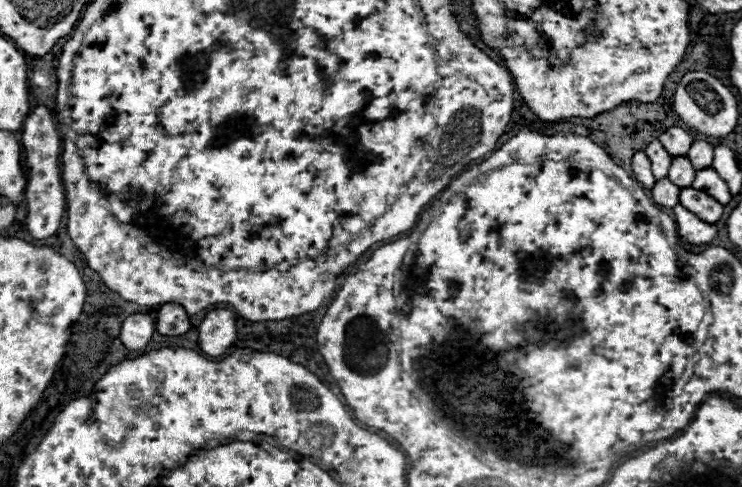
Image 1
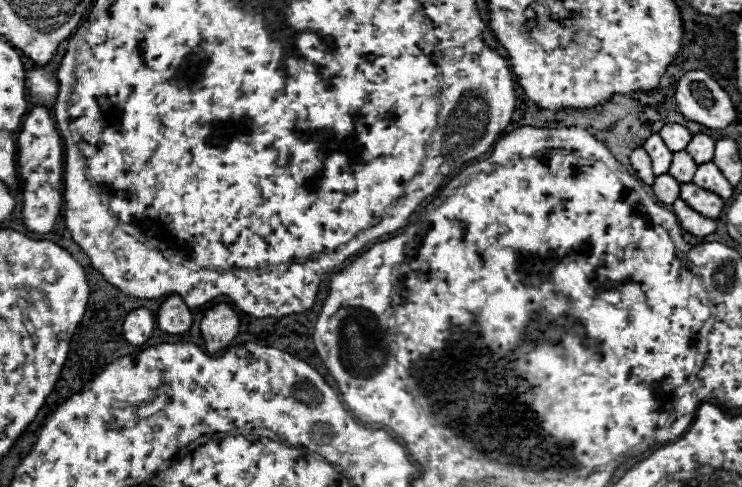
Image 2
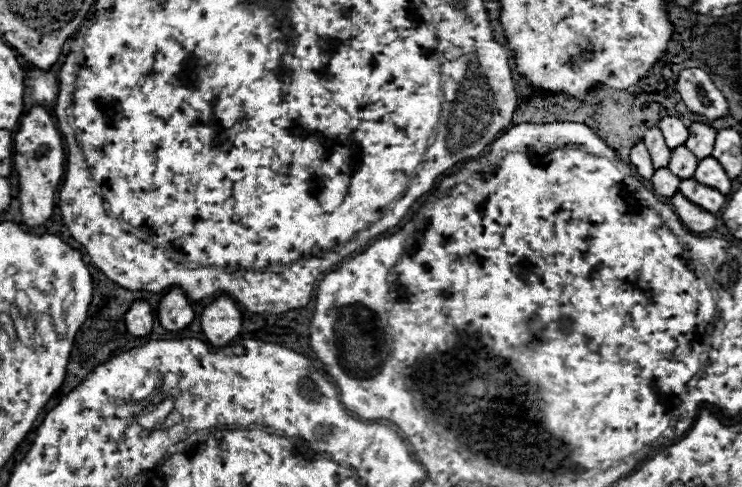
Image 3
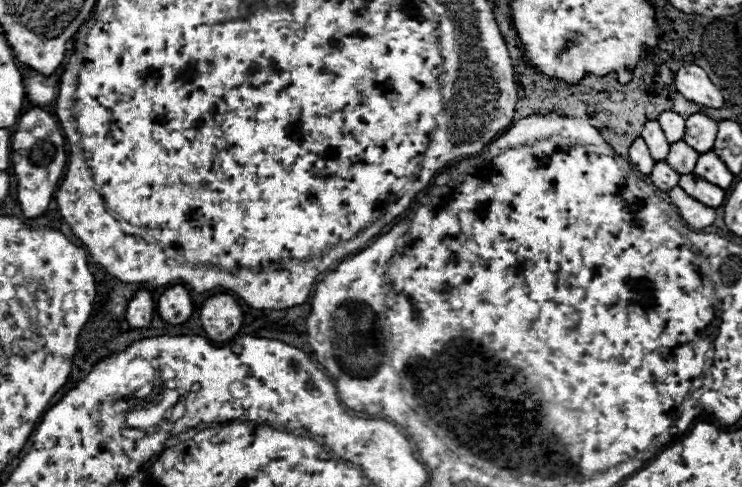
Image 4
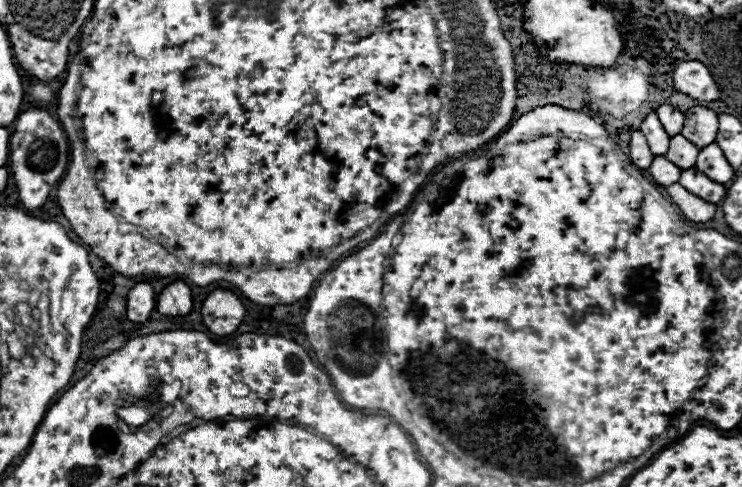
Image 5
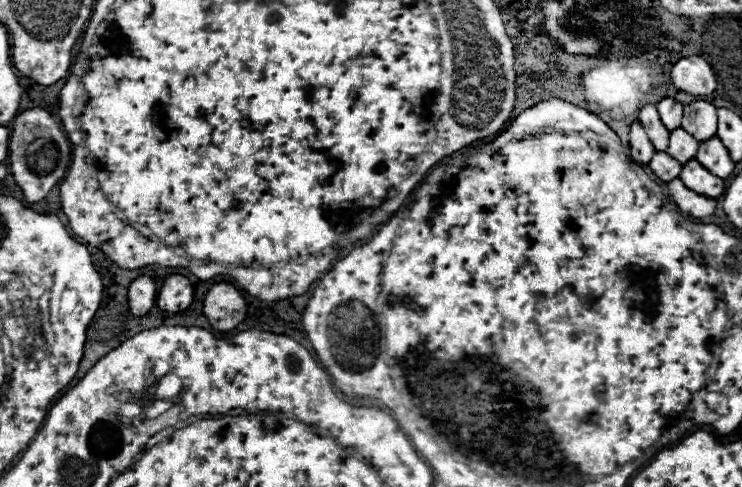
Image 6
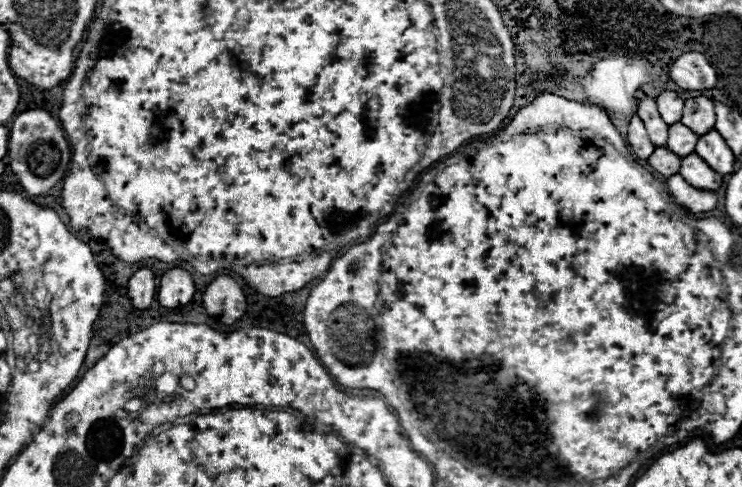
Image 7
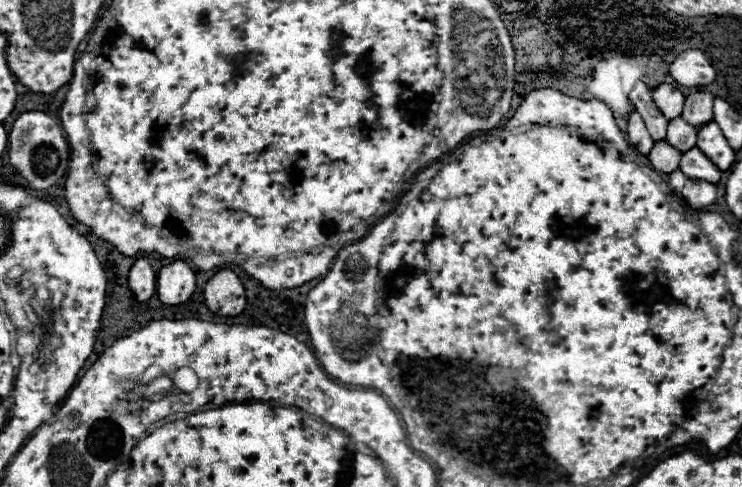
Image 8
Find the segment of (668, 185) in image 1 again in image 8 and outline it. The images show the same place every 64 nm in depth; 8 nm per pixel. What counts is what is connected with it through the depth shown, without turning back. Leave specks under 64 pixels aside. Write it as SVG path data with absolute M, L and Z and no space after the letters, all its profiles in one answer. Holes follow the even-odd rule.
M666 140L664 142L654 142L650 154L648 154L648 160L652 162L652 166L660 172L674 172L678 166L680 166L680 156L682 152L674 146L670 146Z

